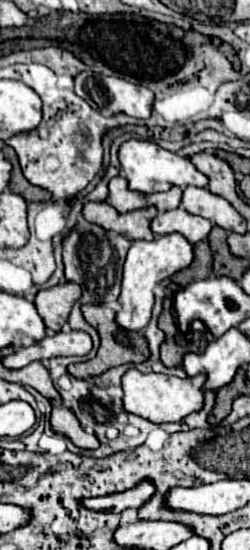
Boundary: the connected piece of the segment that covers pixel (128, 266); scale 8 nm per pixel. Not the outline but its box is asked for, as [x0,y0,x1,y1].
[116,233,192,331]

